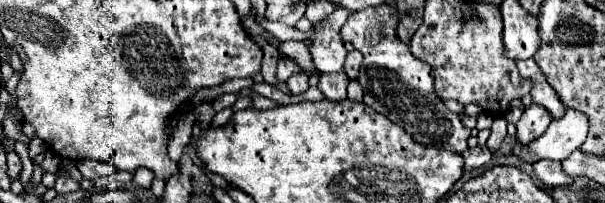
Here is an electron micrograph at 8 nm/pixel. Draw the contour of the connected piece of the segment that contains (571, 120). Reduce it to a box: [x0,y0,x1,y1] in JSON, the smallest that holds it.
[512,109,588,163]

